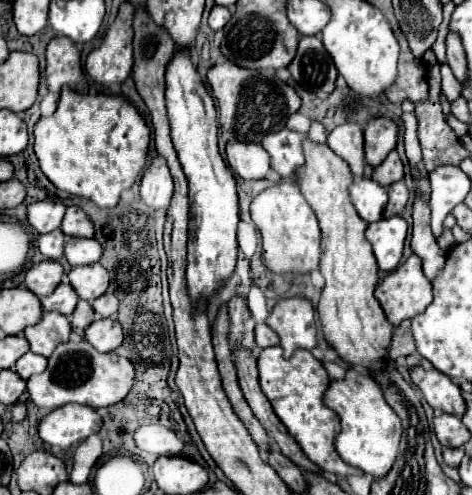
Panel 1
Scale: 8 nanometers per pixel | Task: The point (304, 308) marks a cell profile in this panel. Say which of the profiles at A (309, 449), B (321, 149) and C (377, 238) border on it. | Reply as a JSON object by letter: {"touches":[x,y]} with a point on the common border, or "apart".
{"A":{"touches":[293,352]},"B":{"touches":[316,317]},"C":"apart"}

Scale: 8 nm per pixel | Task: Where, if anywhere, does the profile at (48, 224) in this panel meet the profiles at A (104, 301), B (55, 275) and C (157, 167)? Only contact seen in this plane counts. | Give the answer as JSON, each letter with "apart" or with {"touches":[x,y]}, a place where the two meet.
{"A":"apart","B":"apart","C":"apart"}

